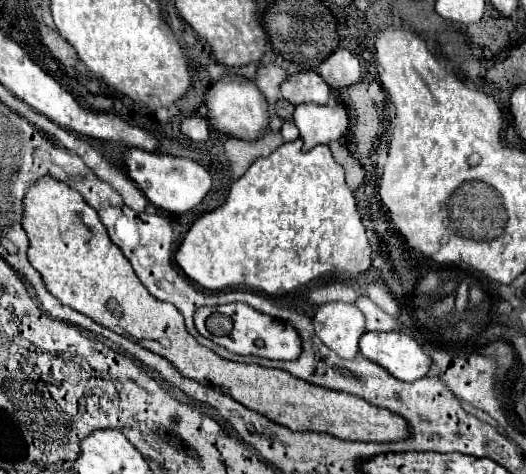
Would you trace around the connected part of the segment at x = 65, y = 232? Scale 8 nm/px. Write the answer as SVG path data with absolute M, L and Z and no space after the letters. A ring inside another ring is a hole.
M41 178L25 196L23 228L29 236L29 262L43 276L47 290L65 306L89 316L93 322L135 340L149 352L169 360L185 378L215 386L243 406L287 426L289 430L327 432L341 440L395 442L409 436L407 422L389 410L377 408L353 394L309 384L285 370L229 362L201 346L185 328L179 310L157 300L135 276L129 260L109 240L95 210L77 190L59 180Z

